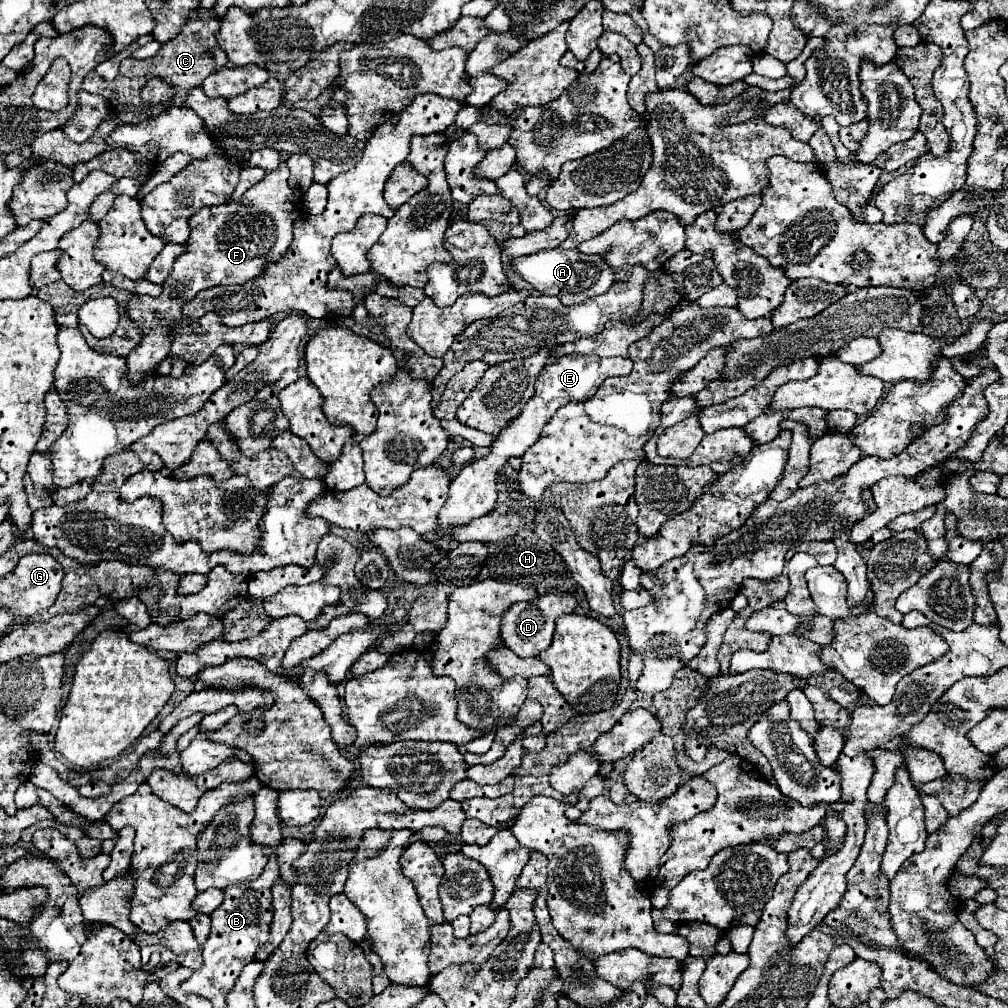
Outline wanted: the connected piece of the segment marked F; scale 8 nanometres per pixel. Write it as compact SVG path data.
M282 153L282 167L266 173L266 177L252 185L238 201L228 201L222 207L202 207L190 217L190 237L186 251L174 263L162 293L158 297L132 295L126 313L142 329L142 343L126 357L130 381L144 379L140 371L154 373L156 365L168 357L172 345L172 329L182 321L182 303L196 297L198 291L216 285L242 285L254 279L268 261L278 261L292 243L292 223L300 211L290 211L284 205L302 205L288 187L286 159L290 153Z

